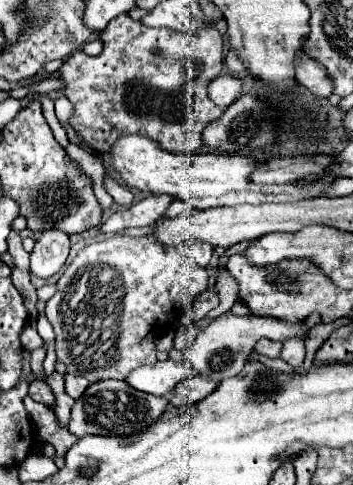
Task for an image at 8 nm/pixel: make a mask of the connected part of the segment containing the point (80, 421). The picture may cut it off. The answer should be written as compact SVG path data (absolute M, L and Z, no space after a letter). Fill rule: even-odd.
M99 381L95 385L89 385L87 391L75 401L71 409L71 423L69 433L75 437L83 435L137 435L139 431L145 431L163 415L163 411L169 407L167 397L159 395L147 395L143 391L135 391L127 381Z

